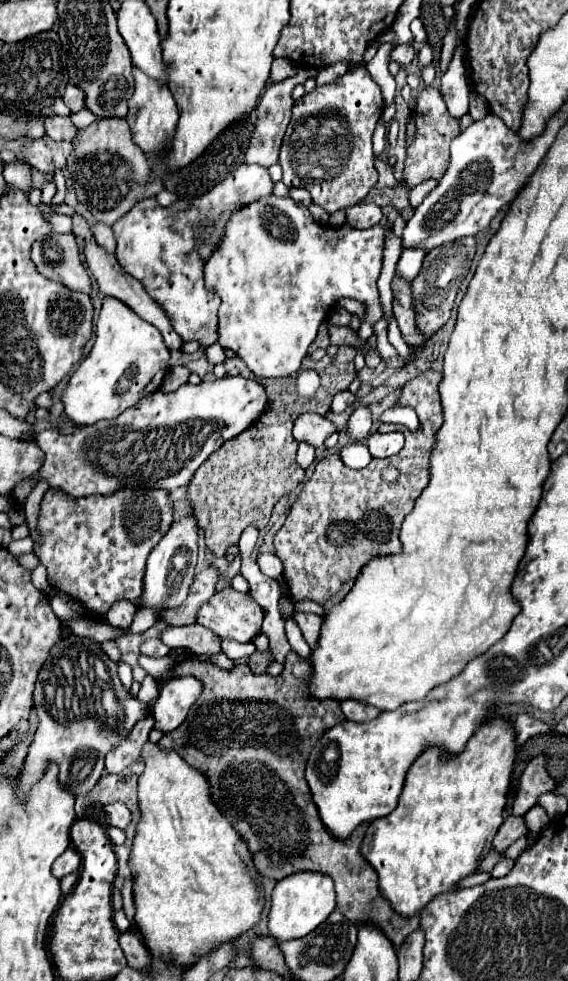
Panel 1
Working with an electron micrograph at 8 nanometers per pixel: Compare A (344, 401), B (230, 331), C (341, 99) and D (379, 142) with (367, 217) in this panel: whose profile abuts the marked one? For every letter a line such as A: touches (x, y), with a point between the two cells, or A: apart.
A: apart
B: touches (360, 228)
C: touches (354, 204)
D: apart

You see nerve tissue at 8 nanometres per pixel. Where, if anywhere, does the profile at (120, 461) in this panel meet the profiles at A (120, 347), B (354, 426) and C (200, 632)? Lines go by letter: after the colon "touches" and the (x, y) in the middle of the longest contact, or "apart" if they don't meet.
A: touches (122, 412)
B: apart
C: apart

